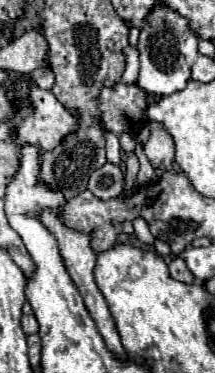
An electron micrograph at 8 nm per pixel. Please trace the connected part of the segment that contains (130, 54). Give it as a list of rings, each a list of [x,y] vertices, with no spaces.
[[[127,46],[125,48],[125,72],[121,76],[123,84],[135,84],[139,76],[139,58],[137,58],[137,50]]]

